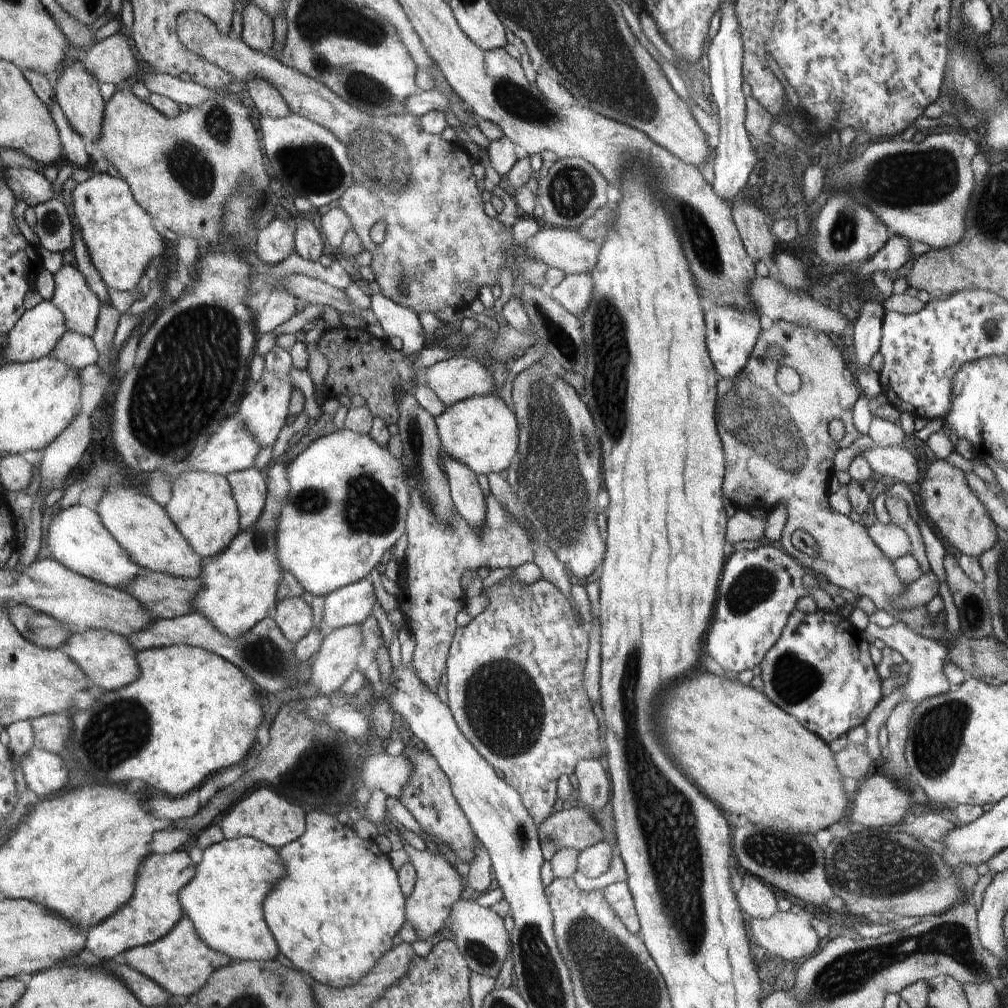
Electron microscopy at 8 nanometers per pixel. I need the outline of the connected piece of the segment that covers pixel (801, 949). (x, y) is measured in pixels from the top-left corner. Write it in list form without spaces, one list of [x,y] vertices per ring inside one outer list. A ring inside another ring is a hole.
[[[780,909],[770,918],[751,920],[752,936],[768,954],[776,954],[778,960],[794,960],[818,952],[820,937],[814,931],[807,913],[794,914]],[[817,950],[817,951],[816,951]]]

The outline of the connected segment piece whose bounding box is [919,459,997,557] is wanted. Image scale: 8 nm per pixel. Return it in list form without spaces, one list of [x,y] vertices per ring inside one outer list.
[[[936,459],[928,468],[919,488],[919,500],[926,516],[940,530],[940,534],[962,554],[979,557],[994,546],[997,541],[996,524],[970,490],[964,471],[952,466],[946,459]]]

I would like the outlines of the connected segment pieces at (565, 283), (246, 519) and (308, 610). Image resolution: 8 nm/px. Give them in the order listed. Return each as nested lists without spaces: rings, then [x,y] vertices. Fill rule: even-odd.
[[[590,273],[566,275],[566,278],[552,288],[550,296],[580,320],[593,297],[594,281]]]
[[[256,467],[228,473],[225,476],[230,483],[239,510],[241,530],[254,524],[265,505],[267,486],[264,477]]]
[[[302,597],[282,599],[277,602],[274,609],[273,619],[286,638],[292,642],[297,643],[302,640],[314,627],[312,607]]]

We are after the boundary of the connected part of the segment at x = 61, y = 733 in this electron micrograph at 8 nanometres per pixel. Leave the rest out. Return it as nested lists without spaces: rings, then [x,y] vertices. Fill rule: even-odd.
[[[54,713],[28,721],[33,728],[33,746],[51,753],[60,754],[70,738],[70,720]]]

